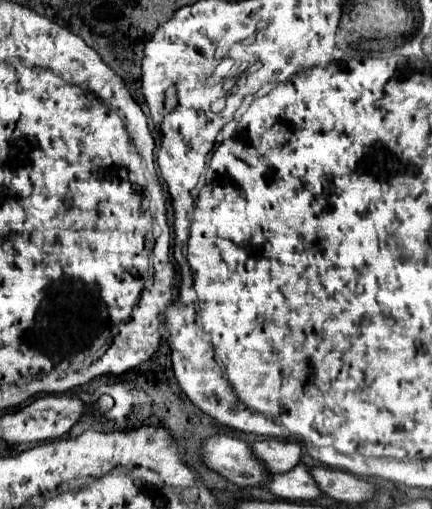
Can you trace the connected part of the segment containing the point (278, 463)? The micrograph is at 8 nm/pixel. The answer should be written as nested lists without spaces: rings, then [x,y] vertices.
[[[267,438],[253,442],[251,450],[253,456],[271,472],[289,472],[301,462],[301,448],[297,442]]]

